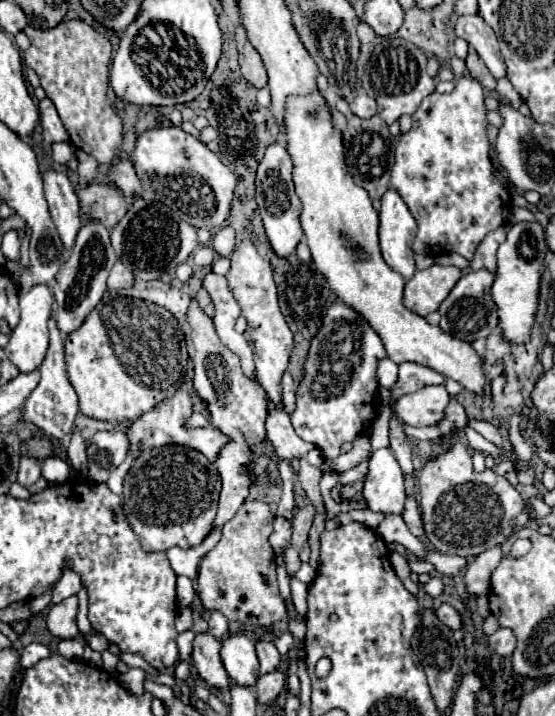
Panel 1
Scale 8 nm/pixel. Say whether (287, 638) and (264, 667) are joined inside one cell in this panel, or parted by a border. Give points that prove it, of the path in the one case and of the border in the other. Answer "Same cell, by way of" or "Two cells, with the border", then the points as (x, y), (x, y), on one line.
Two cells, with the border (273, 639), (274, 644), (278, 649), (278, 652), (284, 659)

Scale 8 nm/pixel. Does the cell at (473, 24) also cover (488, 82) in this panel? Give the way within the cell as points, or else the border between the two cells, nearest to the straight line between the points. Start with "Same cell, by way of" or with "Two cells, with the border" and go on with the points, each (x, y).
Two cells, with the border (475, 52), (479, 55), (479, 58), (483, 60), (485, 66), (487, 66), (487, 68), (489, 69), (489, 72), (491, 72), (491, 74), (496, 79)

